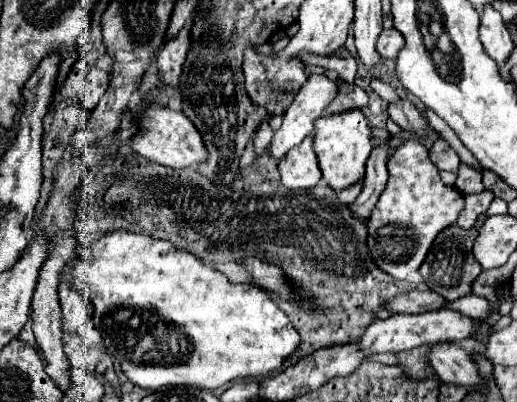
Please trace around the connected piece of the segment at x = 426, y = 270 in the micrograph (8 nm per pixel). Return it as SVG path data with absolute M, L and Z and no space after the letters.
M480 215L478 221L476 221L476 227L472 231L460 229L458 225L452 225L448 229L444 229L438 235L438 239L434 241L430 253L426 255L426 259L424 259L422 267L420 267L420 275L424 277L424 283L428 285L428 289L438 293L446 301L456 301L456 299L460 299L464 295L470 295L476 277L482 273L480 263L476 263L476 259L472 255L472 245L474 245L474 239L478 235L478 227L482 227L484 221L486 219L482 219L482 215Z

